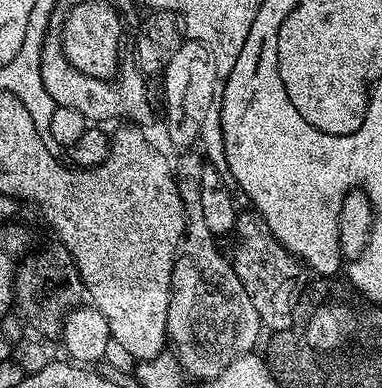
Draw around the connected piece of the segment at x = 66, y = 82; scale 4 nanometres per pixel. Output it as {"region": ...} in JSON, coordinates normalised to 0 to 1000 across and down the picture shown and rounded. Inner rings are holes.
{"region":[[[110,147],[102,152],[102,183],[113,206],[113,224],[123,232],[139,263],[152,273],[194,278],[238,317],[275,317],[285,307],[343,302],[359,307],[356,320],[369,327],[395,322],[406,312],[406,291],[395,281],[401,265],[382,245],[382,191],[361,165],[325,165],[312,196],[298,204],[264,204],[212,188],[204,175],[123,178]]]}

